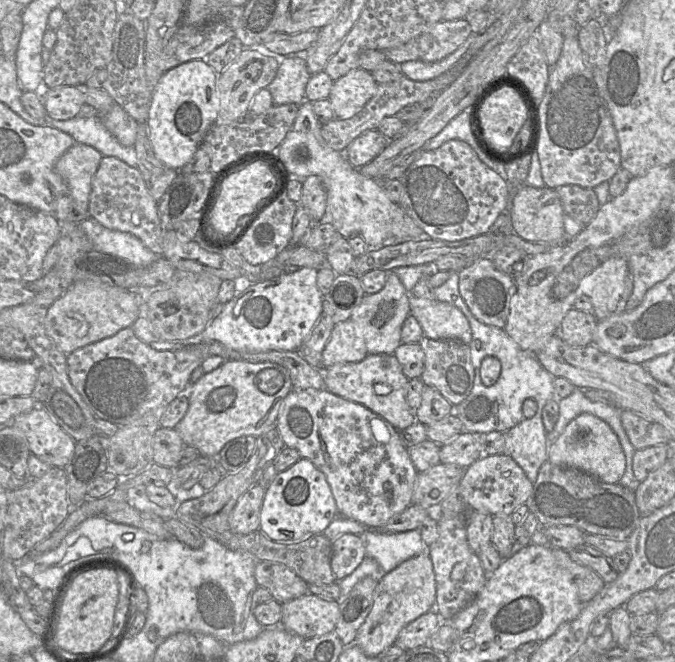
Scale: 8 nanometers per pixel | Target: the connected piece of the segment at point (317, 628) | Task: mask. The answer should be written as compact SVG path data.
M311 593L281 603L281 626L303 639L334 631L339 607L337 601L328 601Z

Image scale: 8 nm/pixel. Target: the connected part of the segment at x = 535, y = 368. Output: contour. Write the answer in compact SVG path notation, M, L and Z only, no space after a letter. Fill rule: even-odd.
M452 271L449 279L443 285L434 288L434 294L436 300L450 303L459 308L468 319L472 330L473 339L469 346L471 348L472 365L475 370L473 387L465 400L454 405L451 413L451 415L462 421L465 432L504 432L504 454L512 457L523 469L527 478L534 483L539 468L548 460L549 447L563 433L567 424L581 413L591 413L609 424L618 436L623 448L626 469L618 483L634 491L636 490L639 481L635 478L632 469L636 449L625 432L621 422L621 411L617 407L592 401L585 396L581 389L576 388L569 396L559 400L559 418L554 429L547 433L542 420L542 411L545 404L556 397L554 377L541 365L533 353L522 350L504 329L484 324L471 313L459 292L458 271ZM486 357L496 357L501 363L501 374L492 386L486 386L481 380L481 365ZM526 399L533 399L537 403L537 412L530 419L524 418L522 412L522 406Z

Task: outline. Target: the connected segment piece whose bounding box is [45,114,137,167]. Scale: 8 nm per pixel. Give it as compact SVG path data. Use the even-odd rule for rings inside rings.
M99 114L78 116L69 120L54 120L47 117L47 126L54 127L71 135L76 143L95 148L104 156L116 157L131 167L137 167L134 146L123 146L107 130Z

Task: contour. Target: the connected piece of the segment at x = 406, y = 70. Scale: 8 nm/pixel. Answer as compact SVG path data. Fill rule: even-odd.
M472 33L461 47L438 62L426 63L421 60L406 61L400 64L401 70L406 77L413 81L424 82L432 80L455 66L473 45L477 35L479 34Z

